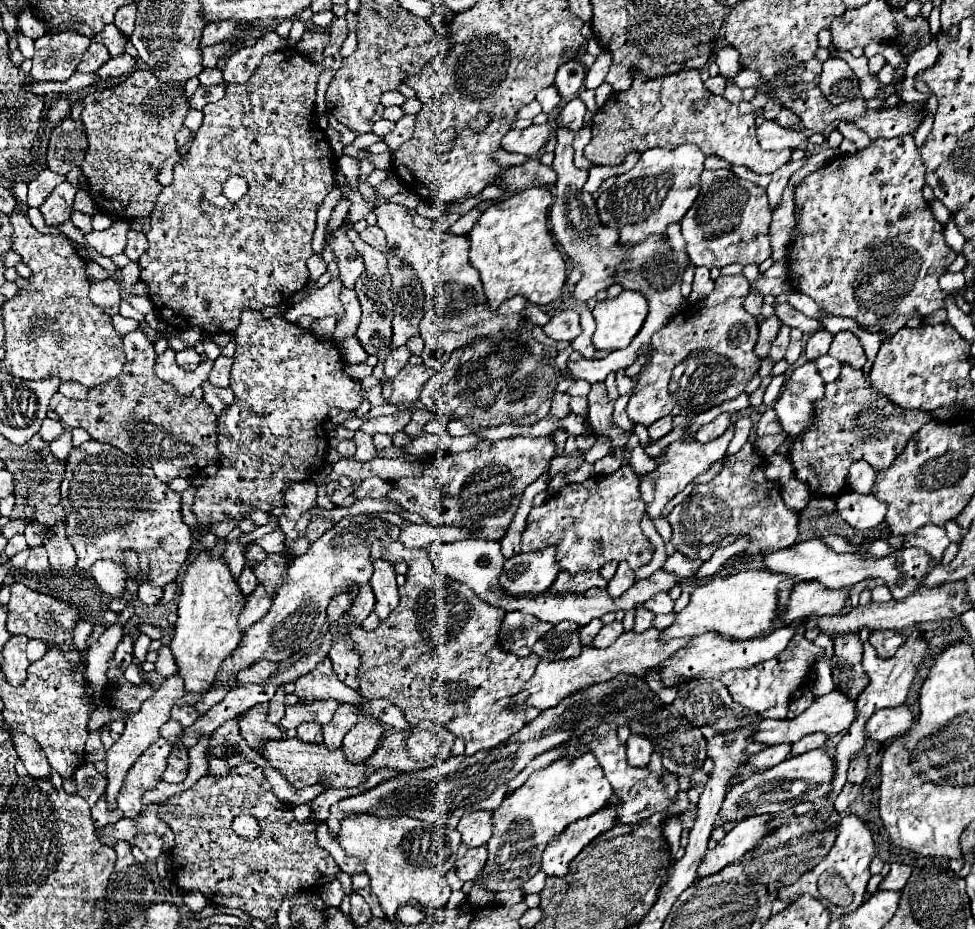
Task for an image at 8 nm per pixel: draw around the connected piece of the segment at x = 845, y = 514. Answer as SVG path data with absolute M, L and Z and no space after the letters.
M844 493L836 501L840 517L858 531L870 531L878 527L886 517L886 503L878 501L874 495Z

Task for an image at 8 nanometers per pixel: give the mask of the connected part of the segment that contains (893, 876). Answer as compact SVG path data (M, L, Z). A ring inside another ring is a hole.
M892 863L892 869L890 869L890 875L880 883L880 889L894 889L894 891L900 891L908 877L912 875L912 867L910 865L904 865L904 863Z

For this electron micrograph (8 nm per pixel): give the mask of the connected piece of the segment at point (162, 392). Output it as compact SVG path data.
M132 331L124 337L124 351L126 363L122 373L116 379L104 381L88 391L86 399L68 399L56 393L50 401L50 409L60 415L60 421L68 427L82 427L90 433L92 439L108 443L126 455L132 455L142 461L142 465L150 467L154 475L162 483L170 483L176 477L188 479L196 471L202 471L210 463L218 463L218 449L216 449L216 415L212 413L210 405L204 399L194 399L192 395L180 395L172 385L160 381L154 373L156 353L154 345L146 339L142 331Z

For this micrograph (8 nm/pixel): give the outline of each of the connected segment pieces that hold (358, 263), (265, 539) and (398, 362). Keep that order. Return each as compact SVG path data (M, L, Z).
M346 217L344 225L328 235L328 245L334 251L334 257L336 257L336 263L338 263L338 269L340 269L342 285L348 287L348 289L354 289L354 281L362 275L364 263L362 263L362 257L356 253L352 241L348 241L346 231L350 227L352 227L352 223Z
M276 529L271 533L255 540L255 543L262 547L268 554L279 553L284 550L284 539L286 536L280 529Z
M402 345L400 349L392 349L384 361L384 377L394 379L398 375L398 371L408 363L410 357L412 357L412 353L408 351L406 345Z

